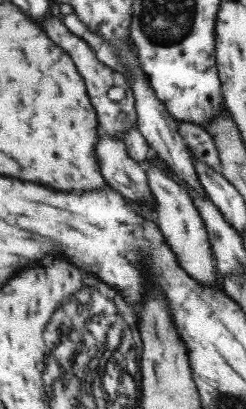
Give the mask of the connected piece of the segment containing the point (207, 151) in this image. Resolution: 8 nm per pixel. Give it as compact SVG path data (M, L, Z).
M177 122L177 133L182 138L182 142L193 155L194 159L202 160L206 165L209 165L213 170L221 173L221 165L219 162L219 154L213 139L200 126L187 122Z

